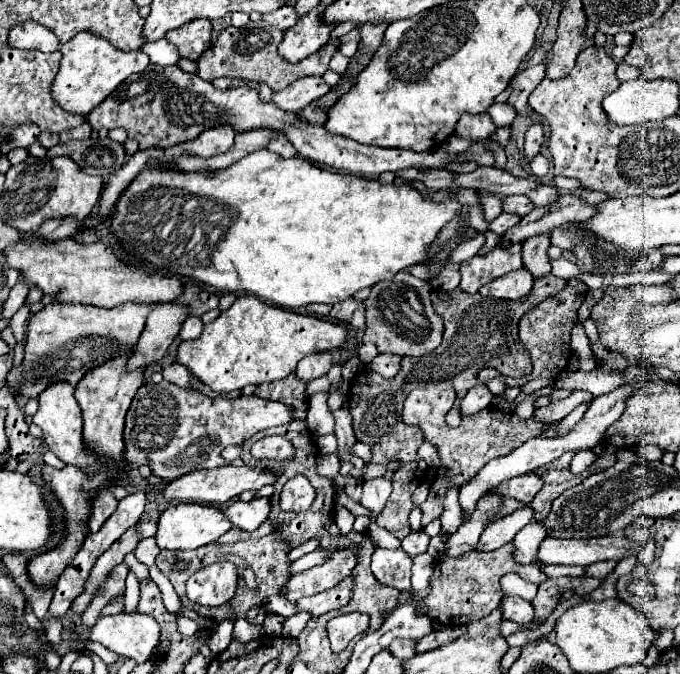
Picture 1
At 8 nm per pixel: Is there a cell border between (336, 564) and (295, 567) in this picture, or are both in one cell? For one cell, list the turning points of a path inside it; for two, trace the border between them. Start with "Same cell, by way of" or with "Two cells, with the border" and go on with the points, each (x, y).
Two cells, with the border (290, 576), (303, 573), (303, 571), (307, 571), (311, 567), (322, 565), (331, 557), (331, 554)

